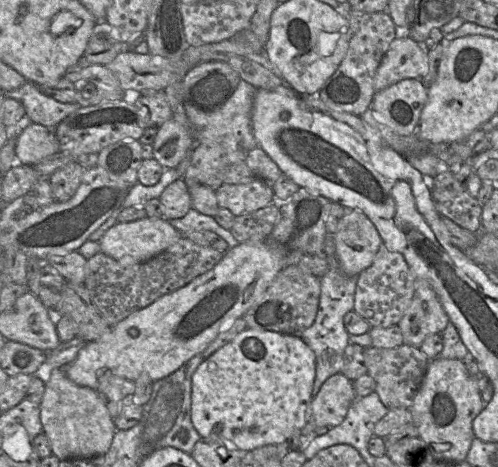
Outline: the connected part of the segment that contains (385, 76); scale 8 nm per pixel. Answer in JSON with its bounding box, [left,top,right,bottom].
[373,37,427,91]

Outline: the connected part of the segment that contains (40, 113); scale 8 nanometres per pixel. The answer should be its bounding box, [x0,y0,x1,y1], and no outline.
[6,81,81,130]

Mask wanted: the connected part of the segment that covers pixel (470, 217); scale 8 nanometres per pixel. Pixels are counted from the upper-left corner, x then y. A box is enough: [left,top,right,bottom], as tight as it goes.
[431,188,482,233]

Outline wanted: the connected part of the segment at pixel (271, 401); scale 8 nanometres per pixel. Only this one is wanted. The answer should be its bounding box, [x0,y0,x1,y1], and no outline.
[191,329,316,451]

